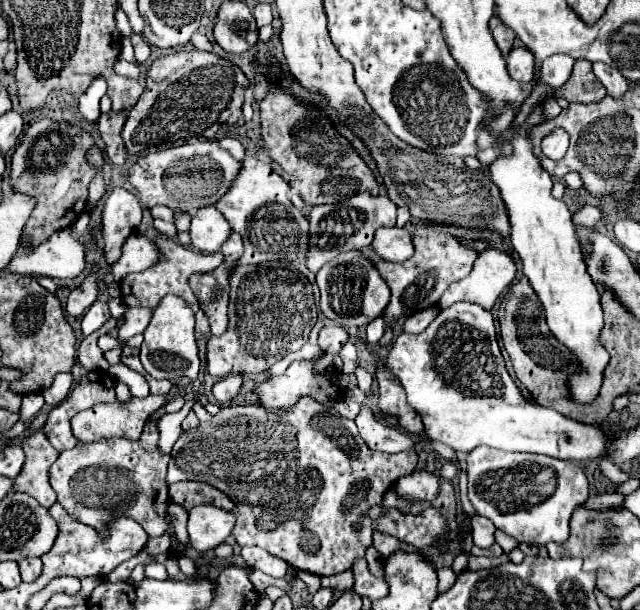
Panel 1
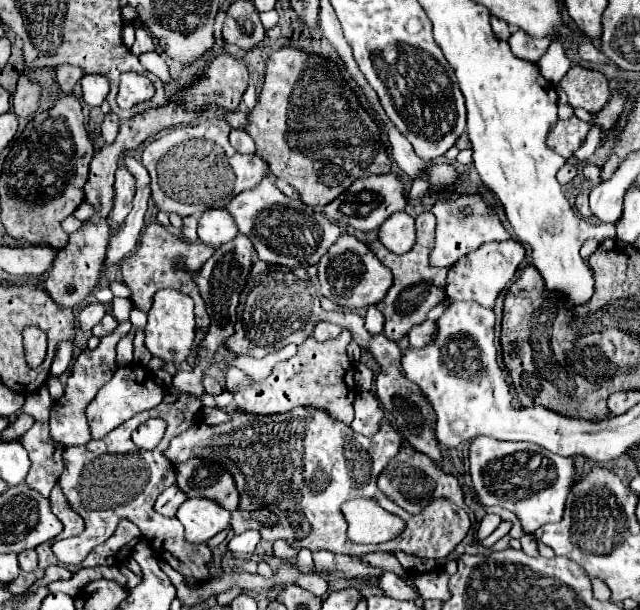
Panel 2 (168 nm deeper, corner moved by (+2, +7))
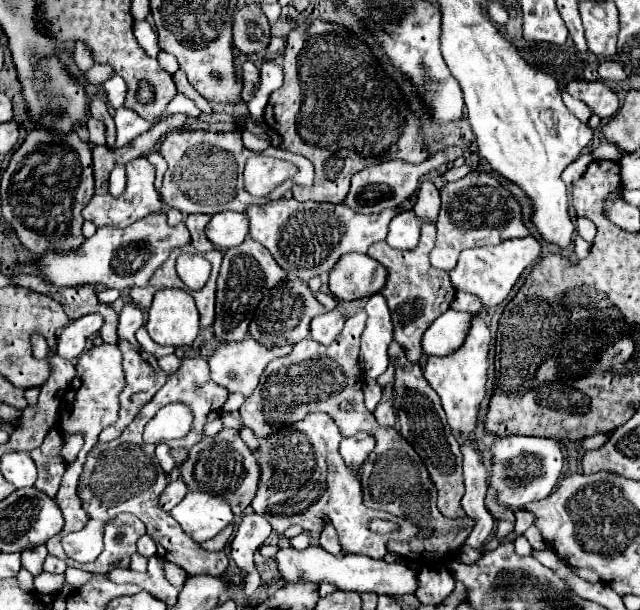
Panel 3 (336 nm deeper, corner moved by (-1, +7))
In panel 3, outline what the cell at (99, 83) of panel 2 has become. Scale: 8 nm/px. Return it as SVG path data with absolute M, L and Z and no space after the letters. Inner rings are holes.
M112 75L108 81L102 81L100 83L110 105L112 107L120 107L124 103L124 97L126 97L126 83L120 75Z

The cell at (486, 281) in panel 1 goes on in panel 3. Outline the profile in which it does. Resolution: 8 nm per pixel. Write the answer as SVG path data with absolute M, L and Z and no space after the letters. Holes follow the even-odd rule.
M522 237L522 239L508 239L500 245L486 245L486 247L474 247L474 249L464 249L460 253L456 267L450 271L452 285L460 293L472 293L480 297L484 307L496 307L500 305L522 271L534 263L540 255L540 243L534 237Z

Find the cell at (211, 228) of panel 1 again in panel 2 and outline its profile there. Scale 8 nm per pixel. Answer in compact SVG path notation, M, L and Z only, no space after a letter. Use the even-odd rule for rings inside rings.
M209 209L209 213L201 215L197 233L205 245L217 249L227 241L233 241L239 231L227 209Z

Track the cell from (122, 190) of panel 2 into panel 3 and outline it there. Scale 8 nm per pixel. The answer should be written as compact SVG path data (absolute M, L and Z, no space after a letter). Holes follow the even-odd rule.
M138 157L130 163L126 163L126 179L128 179L126 181L126 191L122 193L122 197L116 199L112 195L98 195L94 199L100 215L86 215L88 221L92 221L96 227L102 227L102 225L128 227L128 225L136 223L138 219L162 209L162 199L160 199L158 191L154 189L154 167L144 157Z

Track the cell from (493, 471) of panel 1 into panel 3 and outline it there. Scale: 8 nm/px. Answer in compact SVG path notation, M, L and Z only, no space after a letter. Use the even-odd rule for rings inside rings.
M508 435L508 437L494 437L490 447L492 453L492 467L490 467L490 487L496 489L496 499L500 505L516 511L522 505L540 501L548 497L564 473L564 453L560 443L546 437L524 437L524 435Z

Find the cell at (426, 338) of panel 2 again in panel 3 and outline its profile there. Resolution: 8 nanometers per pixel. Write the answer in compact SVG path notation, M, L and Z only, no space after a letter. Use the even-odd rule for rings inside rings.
M448 309L442 313L422 337L422 349L426 355L448 355L464 341L472 313L458 313Z

